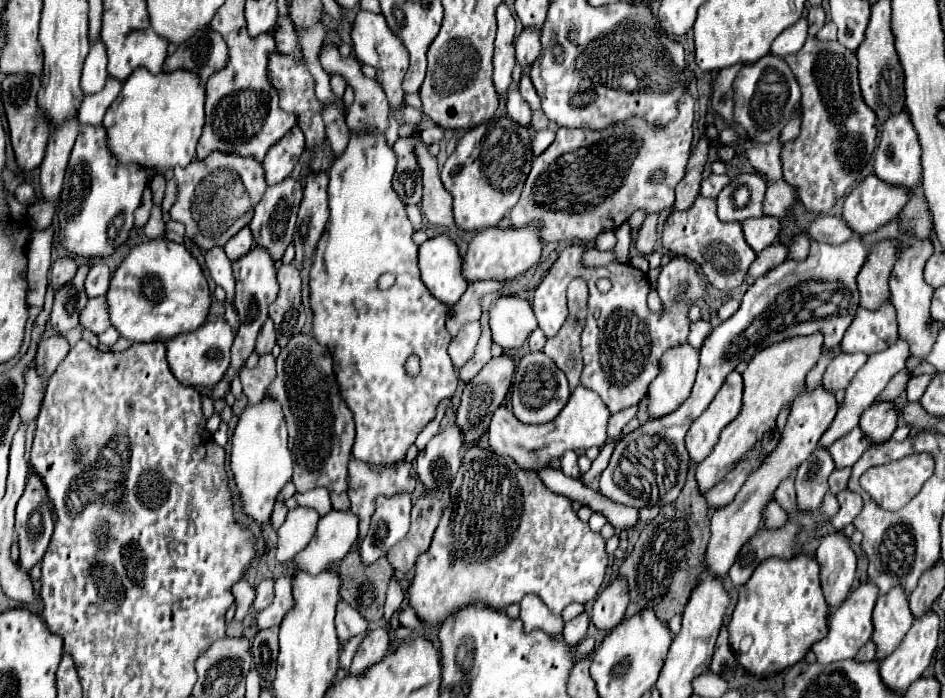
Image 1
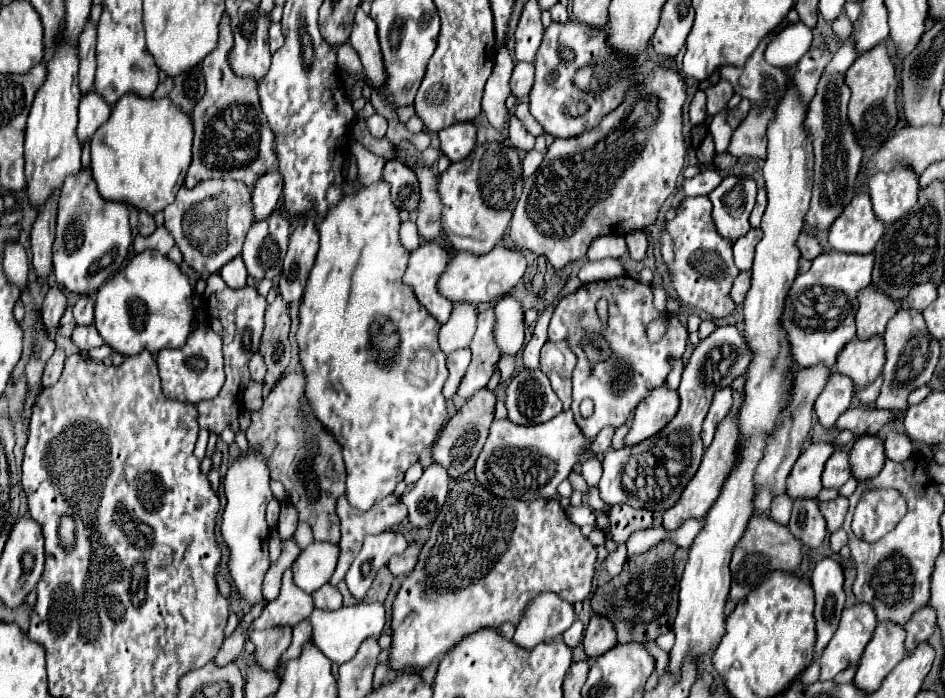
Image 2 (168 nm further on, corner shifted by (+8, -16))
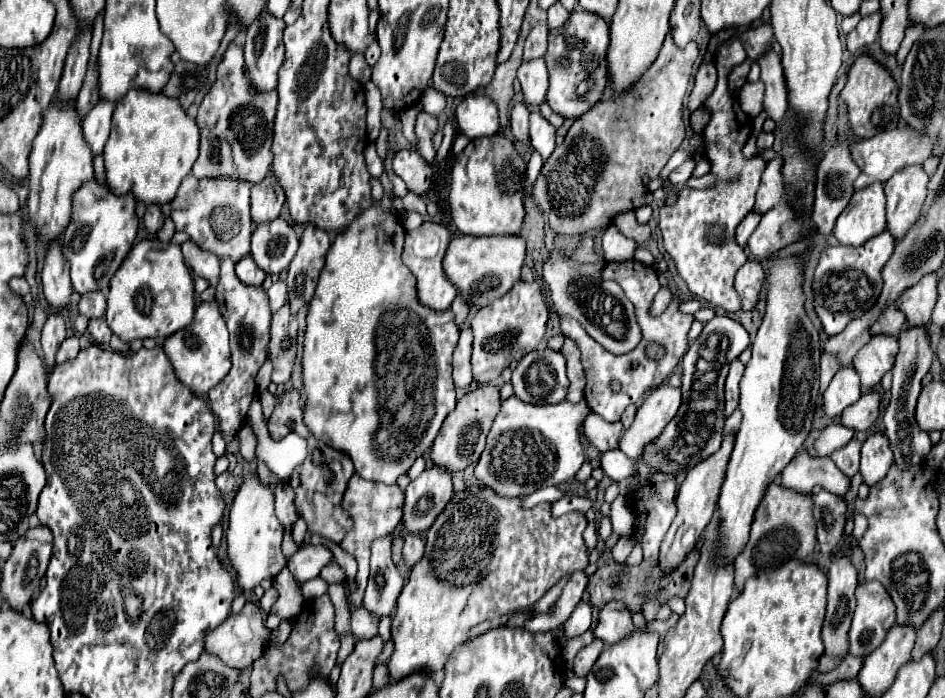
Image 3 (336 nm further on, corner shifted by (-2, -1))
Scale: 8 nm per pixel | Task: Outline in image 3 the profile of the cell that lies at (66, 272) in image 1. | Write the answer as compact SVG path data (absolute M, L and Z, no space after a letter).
M57 313L51 315L41 333L43 333L41 345L43 345L43 353L45 353L45 365L49 369L53 369L55 367L55 353L57 353L59 345L65 339L65 321L63 321L63 317L59 317Z

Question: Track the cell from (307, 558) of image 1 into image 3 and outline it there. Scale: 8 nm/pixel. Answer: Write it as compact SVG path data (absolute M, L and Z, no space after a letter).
M303 545L291 559L289 559L289 569L293 573L293 577L301 583L315 579L323 565L327 565L333 559L331 551L323 545Z

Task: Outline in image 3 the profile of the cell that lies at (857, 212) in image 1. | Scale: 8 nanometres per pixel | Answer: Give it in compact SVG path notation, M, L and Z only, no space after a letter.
M883 183L855 191L847 209L837 219L833 235L843 245L863 245L871 237L885 231L885 203Z

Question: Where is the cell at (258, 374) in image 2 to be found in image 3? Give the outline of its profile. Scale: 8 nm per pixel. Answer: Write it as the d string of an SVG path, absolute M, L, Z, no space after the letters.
M267 359L263 363L263 367L259 369L259 373L257 373L257 387L259 387L259 391L265 391L269 387L269 383L271 383L271 371L273 371L273 367L271 367L271 361Z

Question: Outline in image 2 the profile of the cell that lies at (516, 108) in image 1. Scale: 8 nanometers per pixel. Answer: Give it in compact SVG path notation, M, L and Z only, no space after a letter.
M509 116L509 140L515 148L529 152L535 144L535 138L525 130L525 126L521 124L521 120L517 120L517 116Z

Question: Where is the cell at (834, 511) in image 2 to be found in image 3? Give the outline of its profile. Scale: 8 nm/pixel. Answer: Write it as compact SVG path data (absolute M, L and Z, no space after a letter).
M805 449L799 451L795 455L795 459L783 469L781 473L781 483L787 485L789 489L795 489L799 493L811 493L813 487L817 483L821 483L825 487L825 491L831 491L831 493L837 493L841 497L845 497L845 493L849 491L849 479L843 477L843 473L835 467L835 463L831 461L831 457L813 457L809 455Z

